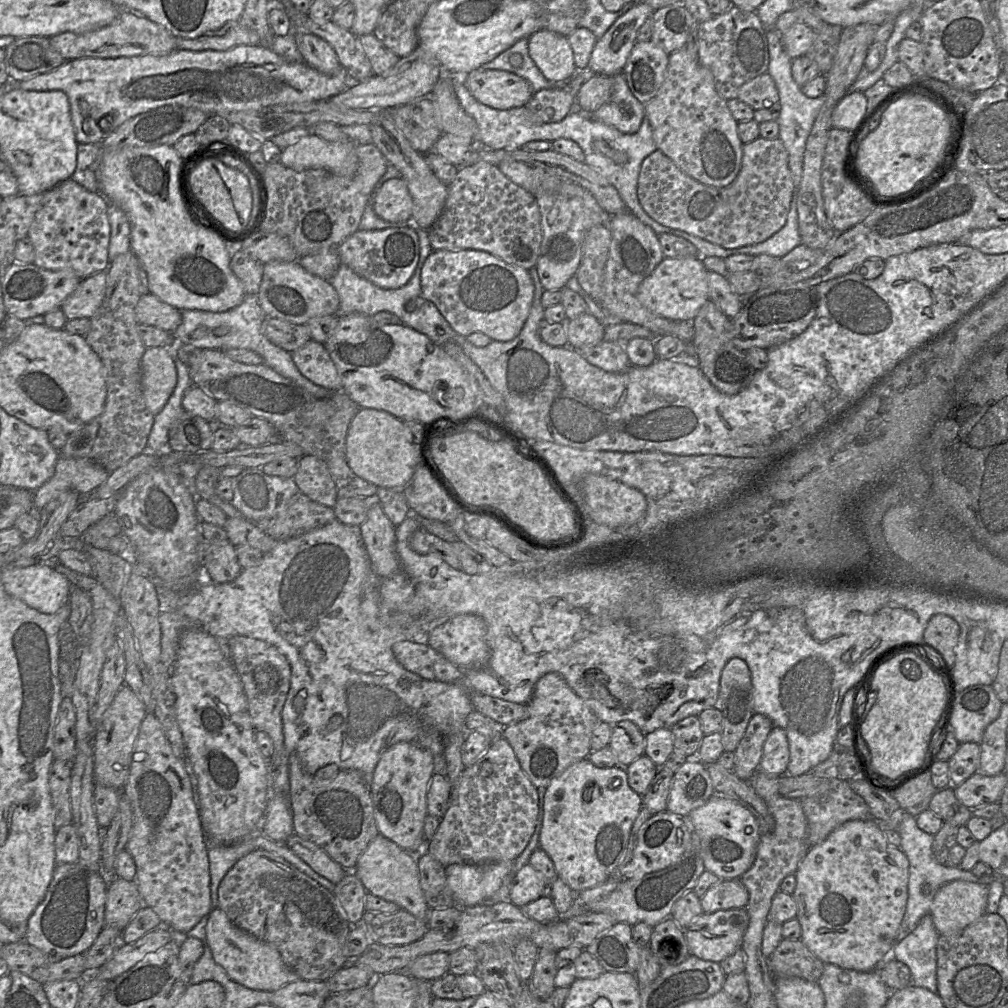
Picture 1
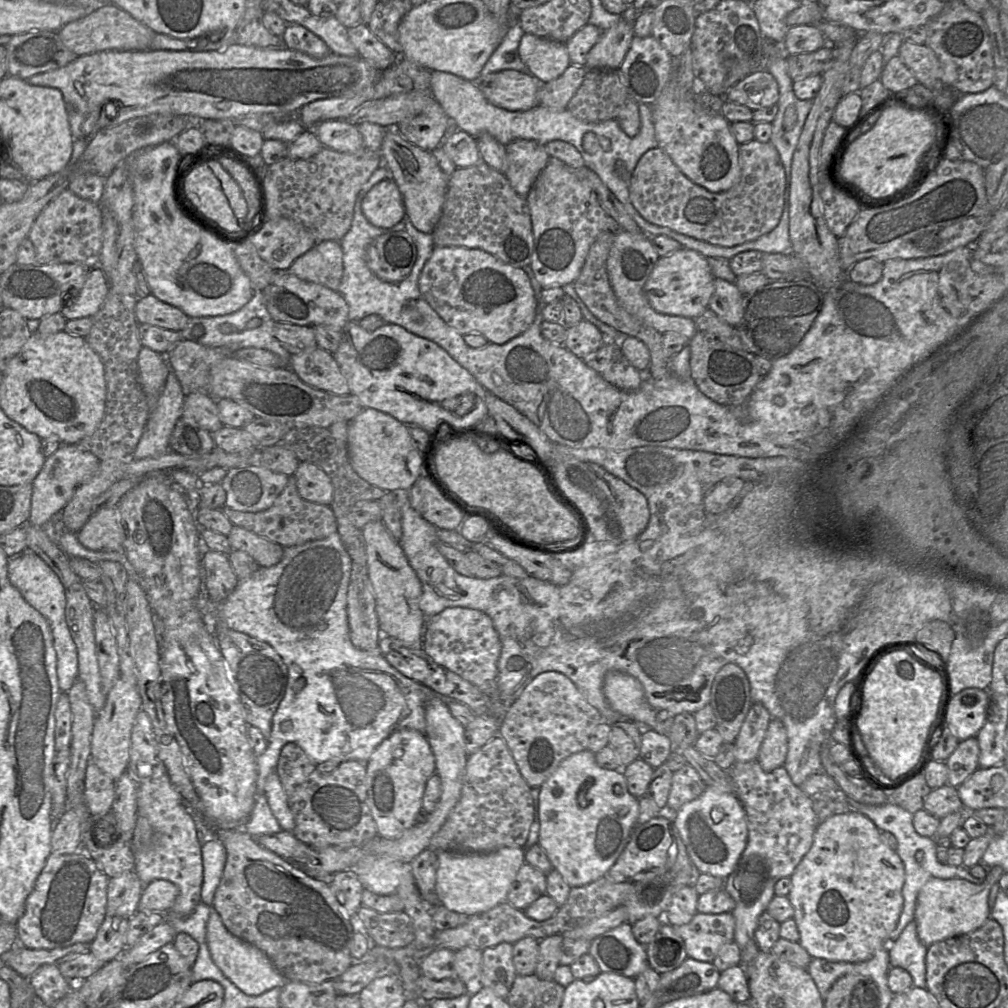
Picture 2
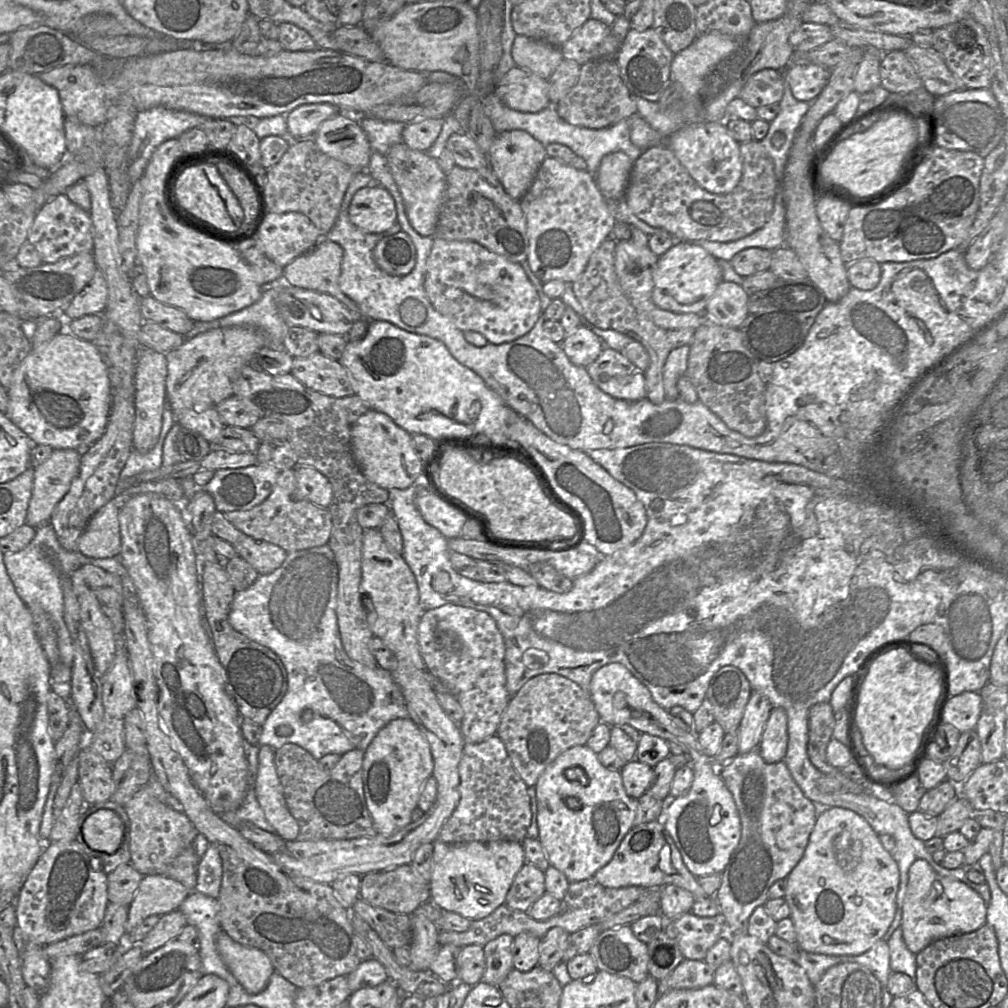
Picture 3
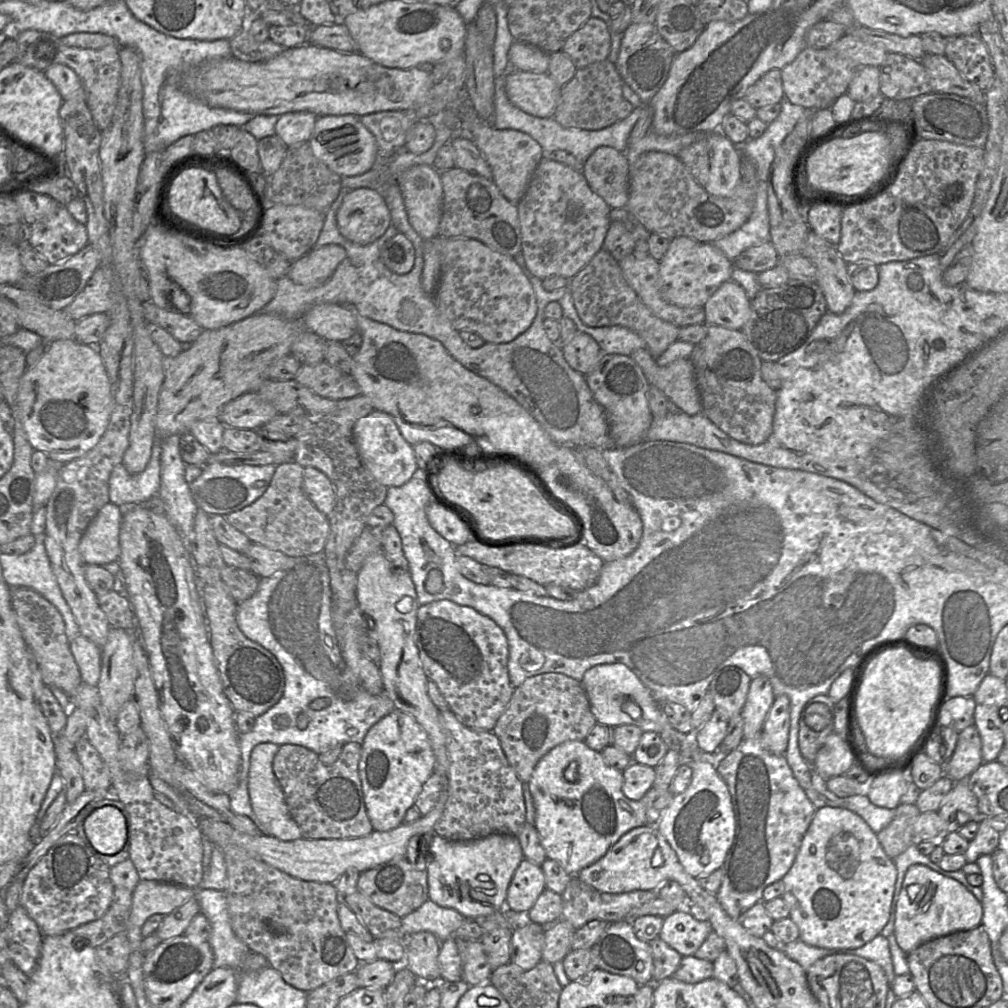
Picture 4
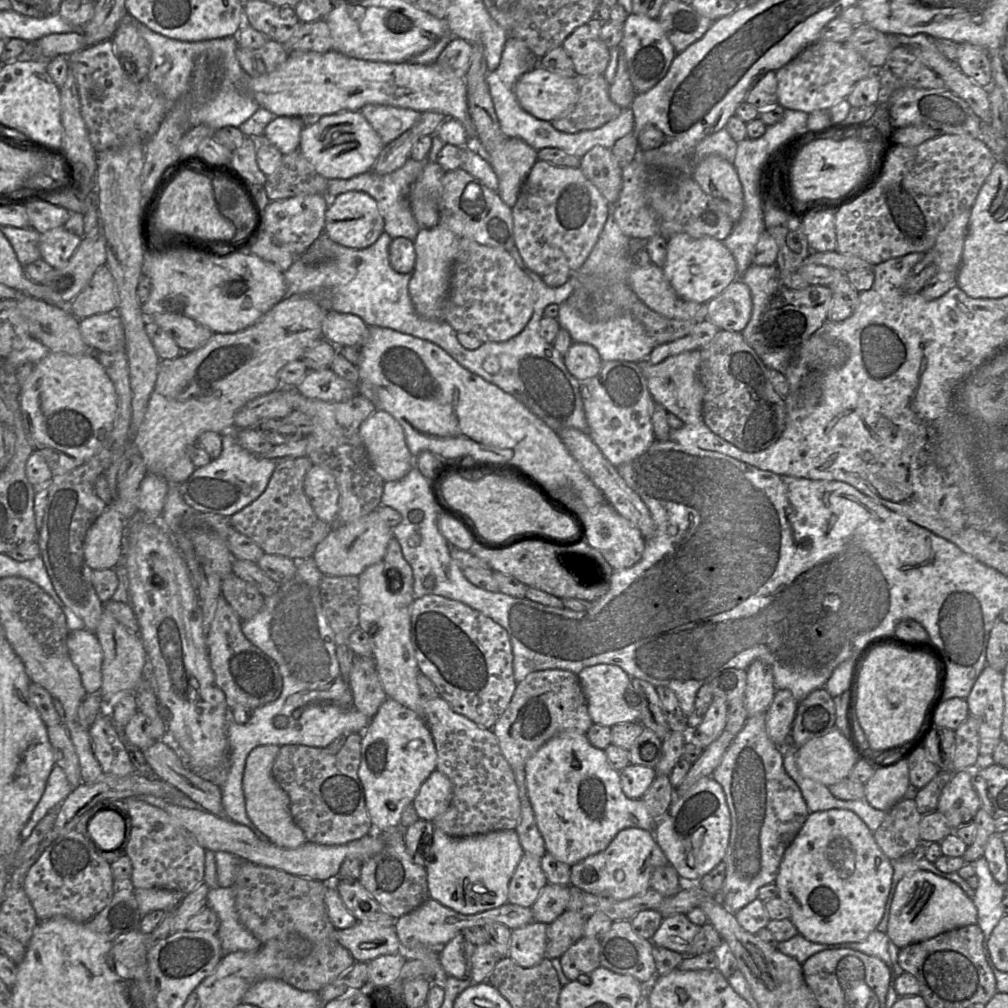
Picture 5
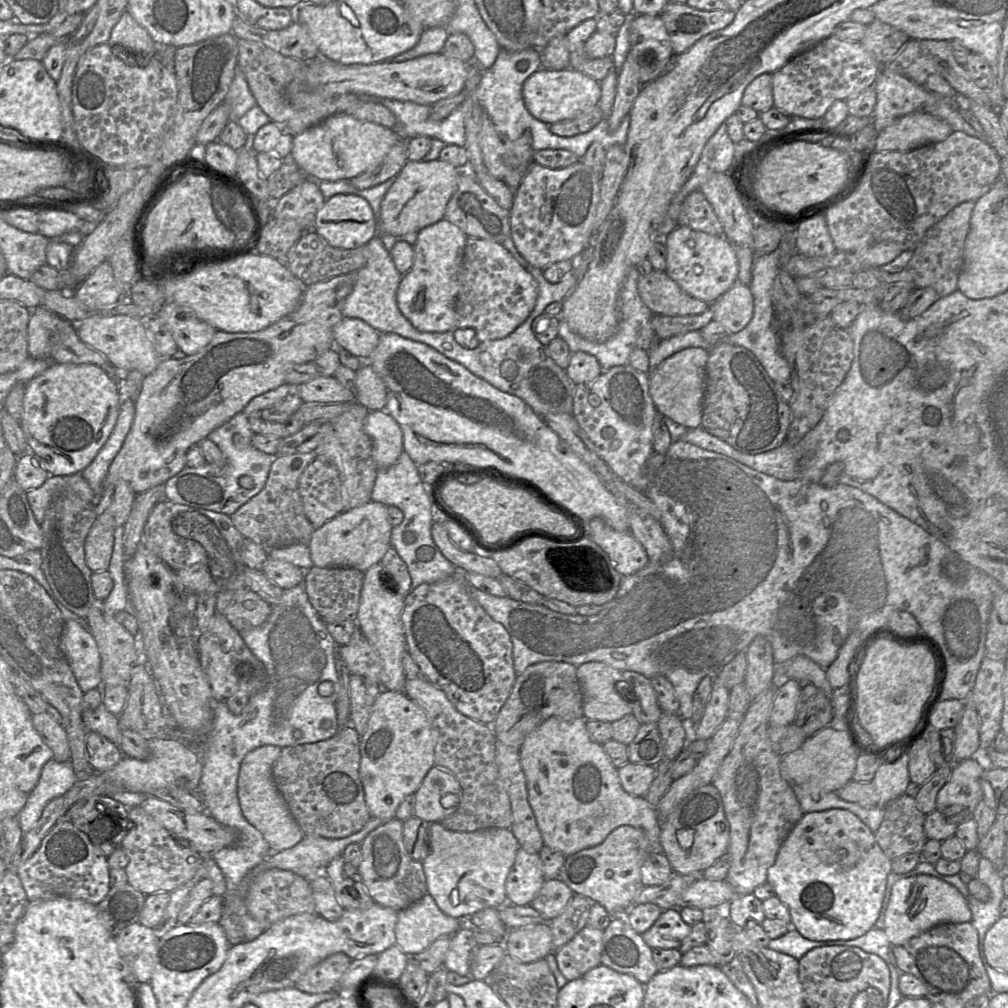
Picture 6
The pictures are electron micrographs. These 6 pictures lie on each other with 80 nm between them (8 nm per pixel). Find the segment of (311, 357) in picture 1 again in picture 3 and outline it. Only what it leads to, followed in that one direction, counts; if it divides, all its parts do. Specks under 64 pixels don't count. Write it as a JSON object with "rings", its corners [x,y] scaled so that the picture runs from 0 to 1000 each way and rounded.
{"rings":[[[317,348],[305,354],[291,354],[290,372],[304,384],[329,394],[350,392],[343,365]]]}

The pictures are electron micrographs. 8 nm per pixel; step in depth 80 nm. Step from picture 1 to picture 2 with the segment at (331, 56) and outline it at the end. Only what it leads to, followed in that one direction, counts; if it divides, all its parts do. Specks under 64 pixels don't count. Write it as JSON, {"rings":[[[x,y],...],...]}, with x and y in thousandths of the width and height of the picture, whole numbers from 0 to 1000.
{"rings":[[[285,24],[279,40],[281,47],[301,52],[312,58],[320,58],[328,52],[318,38],[295,24]]]}

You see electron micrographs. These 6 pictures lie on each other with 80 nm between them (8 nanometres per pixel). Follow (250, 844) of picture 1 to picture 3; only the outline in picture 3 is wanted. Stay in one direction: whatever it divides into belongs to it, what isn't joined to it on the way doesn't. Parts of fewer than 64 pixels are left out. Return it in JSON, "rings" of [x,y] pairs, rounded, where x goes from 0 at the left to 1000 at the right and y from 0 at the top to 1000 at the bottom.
{"rings":[[[208,837],[197,853],[193,884],[215,892],[220,874],[220,852],[216,842]]]}

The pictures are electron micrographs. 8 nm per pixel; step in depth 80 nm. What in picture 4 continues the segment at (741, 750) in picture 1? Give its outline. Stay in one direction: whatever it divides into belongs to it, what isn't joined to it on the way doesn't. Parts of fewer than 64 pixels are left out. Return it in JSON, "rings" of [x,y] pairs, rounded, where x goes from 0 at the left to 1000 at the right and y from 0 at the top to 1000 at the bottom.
{"rings":[[[754,671],[745,675],[741,692],[735,705],[738,717],[738,733],[744,733],[755,728],[758,715],[768,693],[766,680],[760,672]]]}

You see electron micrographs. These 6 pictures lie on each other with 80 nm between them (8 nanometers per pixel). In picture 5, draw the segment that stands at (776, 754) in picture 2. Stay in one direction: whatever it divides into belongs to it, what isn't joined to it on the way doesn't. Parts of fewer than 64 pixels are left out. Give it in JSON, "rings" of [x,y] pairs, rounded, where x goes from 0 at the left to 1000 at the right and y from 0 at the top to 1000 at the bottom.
{"rings":[[[770,685],[759,707],[760,726],[771,740],[781,740],[792,697],[783,685]]]}

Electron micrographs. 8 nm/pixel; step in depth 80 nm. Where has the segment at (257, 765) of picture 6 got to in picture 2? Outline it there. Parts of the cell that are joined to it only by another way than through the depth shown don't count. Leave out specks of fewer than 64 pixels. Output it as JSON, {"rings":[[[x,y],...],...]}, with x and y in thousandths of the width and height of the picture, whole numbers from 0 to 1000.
{"rings":[[[274,765],[265,771],[262,789],[280,823],[290,825],[293,820],[293,813],[286,799],[283,784]]]}

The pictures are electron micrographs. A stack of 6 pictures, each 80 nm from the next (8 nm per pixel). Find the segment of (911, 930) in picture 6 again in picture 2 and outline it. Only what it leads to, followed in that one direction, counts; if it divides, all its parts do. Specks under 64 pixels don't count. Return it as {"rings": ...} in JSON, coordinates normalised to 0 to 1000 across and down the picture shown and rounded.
{"rings":[[[924,871],[913,882],[907,914],[913,934],[920,939],[930,934],[962,926],[982,910],[980,890],[984,878],[966,877],[956,872]]]}

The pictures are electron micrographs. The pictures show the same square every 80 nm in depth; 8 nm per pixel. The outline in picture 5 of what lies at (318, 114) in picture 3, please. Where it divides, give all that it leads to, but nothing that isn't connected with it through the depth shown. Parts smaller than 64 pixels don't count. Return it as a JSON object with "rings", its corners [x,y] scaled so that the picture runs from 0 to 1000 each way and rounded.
{"rings":[[[274,115],[262,128],[261,137],[274,145],[281,154],[296,148],[303,125],[299,116]]]}

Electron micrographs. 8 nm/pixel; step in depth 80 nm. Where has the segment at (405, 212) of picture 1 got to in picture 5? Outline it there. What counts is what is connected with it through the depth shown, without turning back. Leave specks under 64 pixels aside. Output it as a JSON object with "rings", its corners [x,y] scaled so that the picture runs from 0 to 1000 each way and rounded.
{"rings":[[[345,189],[328,196],[323,211],[321,230],[339,244],[358,247],[370,242],[381,230],[381,218],[370,195],[358,189]]]}

